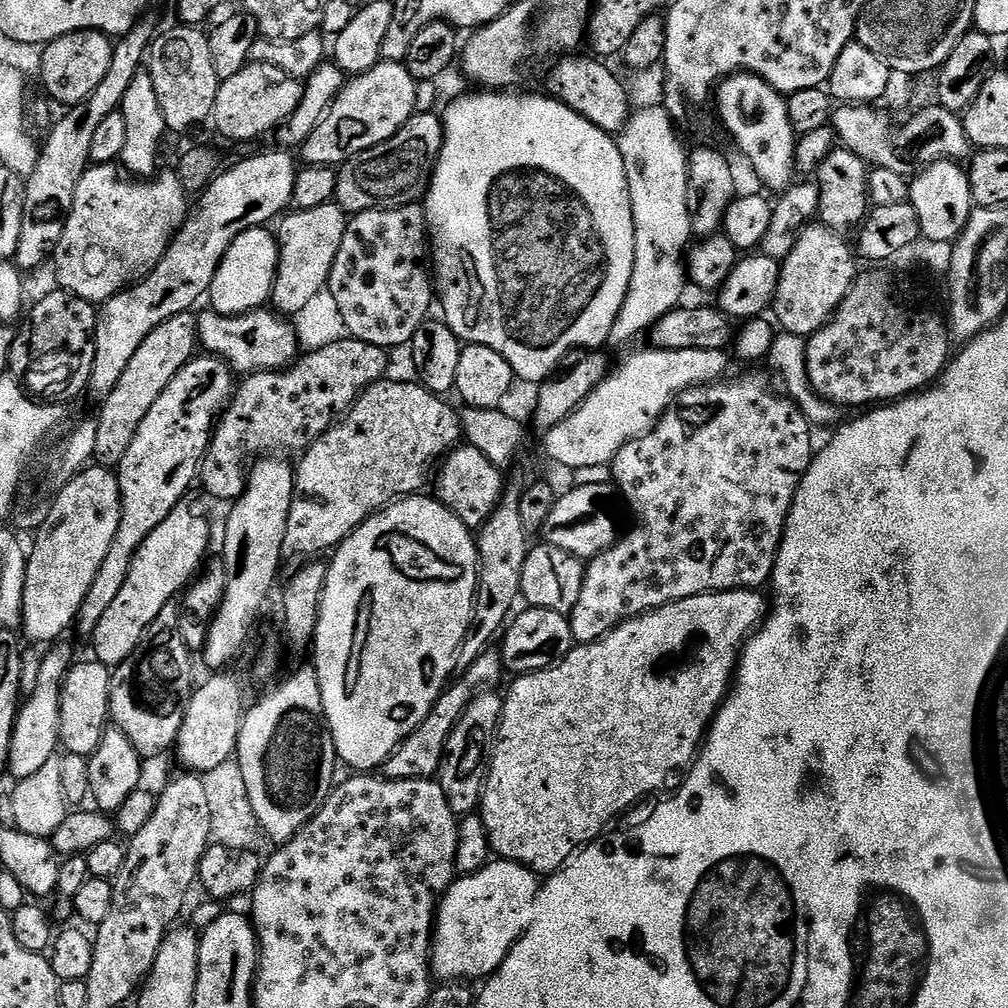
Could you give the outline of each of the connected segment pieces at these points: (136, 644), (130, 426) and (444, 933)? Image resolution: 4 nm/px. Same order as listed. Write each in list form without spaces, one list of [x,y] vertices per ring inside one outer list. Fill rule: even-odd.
[[[181,502],[177,508],[170,510],[166,522],[155,528],[146,542],[142,542],[134,554],[126,582],[122,582],[118,598],[110,602],[110,610],[102,614],[102,622],[98,622],[90,637],[92,652],[96,655],[93,657],[110,670],[137,655],[148,629],[159,616],[165,615],[167,608],[164,607],[192,583],[209,555],[208,520],[188,503]]]
[[[191,311],[183,312],[167,320],[163,328],[153,330],[126,366],[118,386],[110,390],[110,398],[99,405],[100,416],[95,417],[94,434],[94,460],[99,467],[119,469],[122,458],[126,458],[126,450],[130,450],[130,442],[134,442],[134,434],[138,434],[138,426],[142,426],[142,418],[150,414],[150,406],[158,402],[162,390],[166,390],[173,378],[197,355],[197,317],[192,315]]]
[[[502,859],[485,864],[482,870],[474,874],[453,879],[447,892],[438,900],[432,929],[431,975],[440,982],[480,982],[497,972],[507,958],[508,951],[515,946],[528,926],[537,887],[538,876],[532,869]]]

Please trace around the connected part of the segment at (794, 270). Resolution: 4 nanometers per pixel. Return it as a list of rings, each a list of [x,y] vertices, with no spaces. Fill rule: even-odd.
[[[813,222],[807,227],[803,229],[796,237],[796,245],[794,246],[794,250],[790,250],[790,254],[786,257],[786,259],[780,265],[780,277],[778,278],[778,290],[776,291],[776,299],[772,301],[771,311],[773,313],[776,312],[776,316],[774,315],[774,320],[777,325],[783,331],[789,332],[790,334],[794,334],[795,336],[803,336],[805,338],[813,336],[815,332],[817,332],[823,324],[827,324],[829,320],[832,319],[832,314],[835,312],[836,307],[843,302],[846,298],[846,294],[848,291],[852,289],[853,284],[856,283],[856,278],[858,275],[858,269],[856,269],[856,260],[857,257],[854,255],[852,257],[852,252],[848,249],[848,244],[843,235],[837,234],[835,232],[830,231],[829,228],[824,227],[823,224],[819,222]]]

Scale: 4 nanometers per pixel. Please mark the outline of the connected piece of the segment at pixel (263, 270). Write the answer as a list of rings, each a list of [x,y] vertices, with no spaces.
[[[267,227],[251,228],[234,238],[214,274],[210,289],[211,311],[224,316],[237,316],[243,312],[255,312],[269,303],[280,261],[280,245],[277,237],[273,233],[271,236],[268,231]]]

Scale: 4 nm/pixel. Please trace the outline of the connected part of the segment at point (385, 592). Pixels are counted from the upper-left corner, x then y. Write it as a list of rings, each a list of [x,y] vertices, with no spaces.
[[[424,495],[405,496],[403,500],[389,504],[381,512],[375,512],[370,519],[364,521],[362,526],[358,526],[351,532],[342,541],[340,547],[331,553],[332,560],[330,559],[328,564],[328,577],[322,590],[314,637],[314,649],[316,648],[314,671],[322,694],[324,719],[328,725],[328,731],[332,734],[332,745],[336,747],[339,763],[349,764],[352,770],[360,774],[371,773],[385,764],[392,751],[432,713],[432,707],[435,706],[441,692],[449,683],[448,675],[456,668],[456,655],[472,621],[472,606],[476,602],[478,575],[478,557],[473,533],[445,504],[441,504],[431,495],[428,495],[429,497]]]

